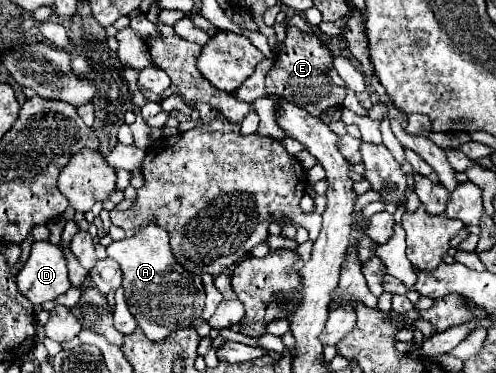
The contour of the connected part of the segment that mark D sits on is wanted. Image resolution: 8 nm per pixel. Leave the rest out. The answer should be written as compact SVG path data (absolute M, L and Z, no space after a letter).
M35 241L27 263L17 273L17 287L35 305L67 293L71 283L63 249L49 241Z

